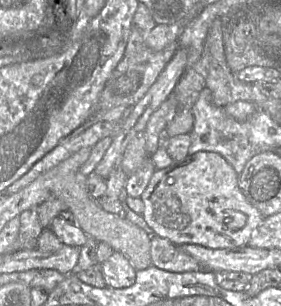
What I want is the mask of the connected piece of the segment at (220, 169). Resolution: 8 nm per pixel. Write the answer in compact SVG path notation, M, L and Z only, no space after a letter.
M200 151L180 162L156 170L140 199L144 203L143 219L159 236L176 246L196 244L210 249L228 249L248 245L253 233L264 220L260 211L248 202L238 186L238 174L218 153Z

